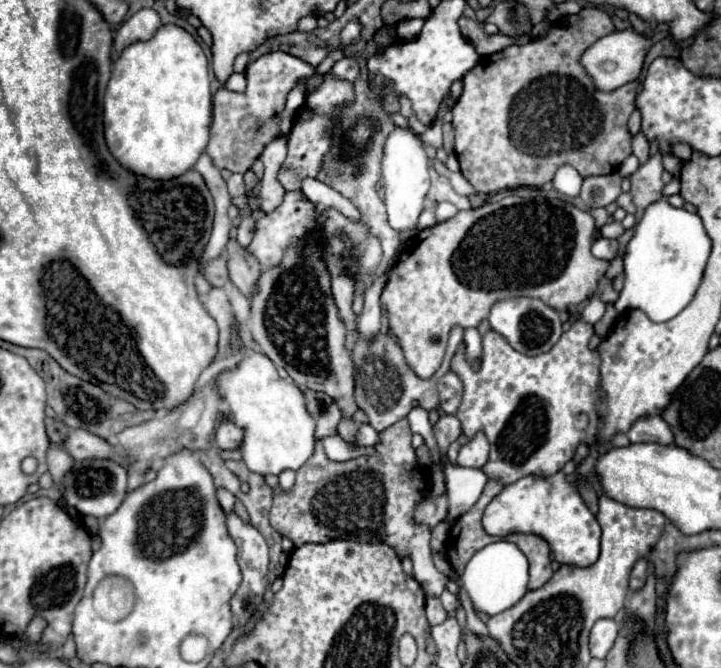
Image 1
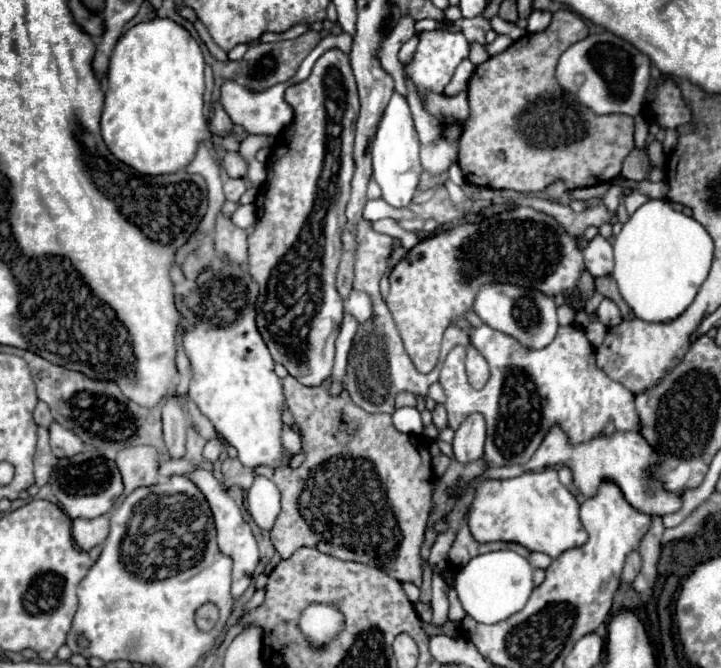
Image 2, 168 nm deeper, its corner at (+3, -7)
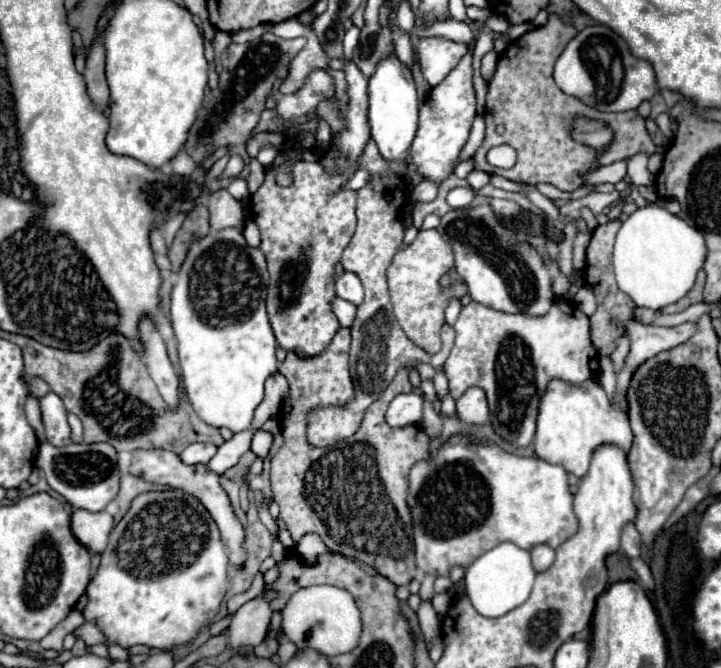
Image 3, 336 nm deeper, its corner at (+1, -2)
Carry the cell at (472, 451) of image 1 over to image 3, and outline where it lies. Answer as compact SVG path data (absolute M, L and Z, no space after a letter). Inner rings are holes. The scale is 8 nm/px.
M471 387L457 399L457 415L471 423L471 425L483 425L489 421L489 407L487 397L483 389Z

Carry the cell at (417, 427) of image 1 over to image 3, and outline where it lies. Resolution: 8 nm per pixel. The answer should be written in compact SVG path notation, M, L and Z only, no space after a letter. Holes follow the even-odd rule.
M405 393L405 395L397 395L387 413L385 413L385 421L391 427L405 427L405 425L417 425L421 423L421 415L423 415L423 401L417 393Z

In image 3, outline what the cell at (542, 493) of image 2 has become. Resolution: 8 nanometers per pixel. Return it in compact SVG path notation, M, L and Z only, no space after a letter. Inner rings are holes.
M449 437L427 461L417 461L411 467L407 481L407 505L413 519L415 563L419 571L431 573L435 577L449 577L449 569L453 569L455 565L471 565L475 557L483 555L503 541L511 541L527 551L535 545L549 545L555 549L577 531L573 495L569 491L567 471L563 467L537 457L507 453L499 445L489 443L481 437Z

